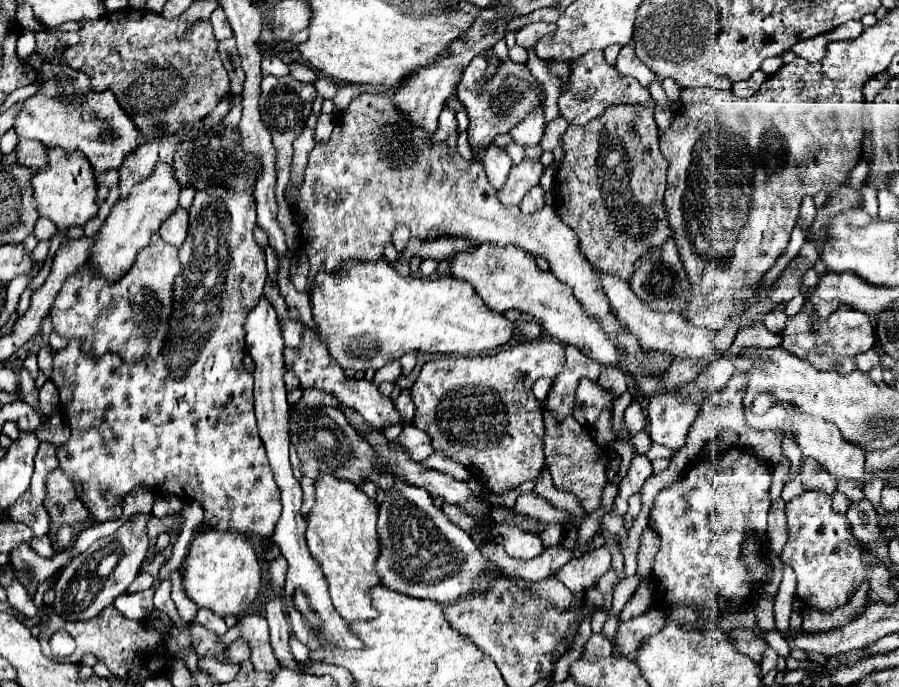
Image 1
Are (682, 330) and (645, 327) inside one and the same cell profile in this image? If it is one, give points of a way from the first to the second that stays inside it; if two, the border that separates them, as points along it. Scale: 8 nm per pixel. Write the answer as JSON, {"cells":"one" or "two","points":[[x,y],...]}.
{"cells":"one","points":[[663,332]]}

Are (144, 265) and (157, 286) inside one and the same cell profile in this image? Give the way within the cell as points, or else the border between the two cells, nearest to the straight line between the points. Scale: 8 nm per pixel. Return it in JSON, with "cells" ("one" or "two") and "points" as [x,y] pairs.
{"cells":"one","points":[[148,277]]}

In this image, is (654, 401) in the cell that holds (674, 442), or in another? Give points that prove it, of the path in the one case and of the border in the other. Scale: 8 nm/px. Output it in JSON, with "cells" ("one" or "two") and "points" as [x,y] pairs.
{"cells":"one","points":[[675,431],[660,428]]}

